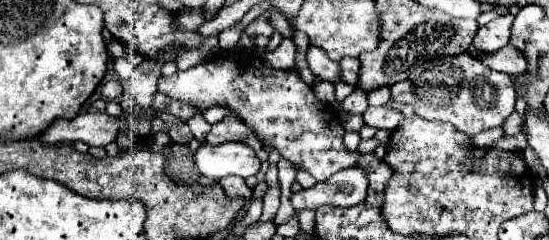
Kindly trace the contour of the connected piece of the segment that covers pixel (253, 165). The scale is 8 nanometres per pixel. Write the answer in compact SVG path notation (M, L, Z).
M203 143L195 153L195 165L199 167L201 175L219 181L227 175L237 175L243 179L257 175L261 163L255 151L245 143Z

